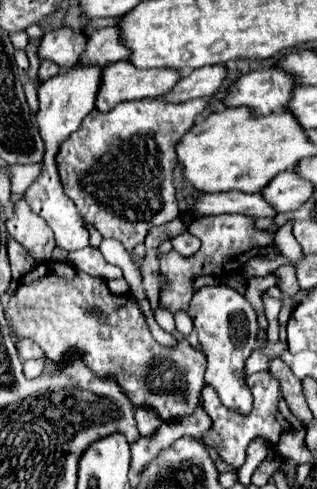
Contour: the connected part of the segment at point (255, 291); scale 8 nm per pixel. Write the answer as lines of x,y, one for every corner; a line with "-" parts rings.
269,274
265,278
253,278
247,280
247,294
245,298
249,300
249,304
255,308
257,314
263,314
263,302
261,302
261,294
263,290
269,290
271,286
277,286
279,278
275,274

